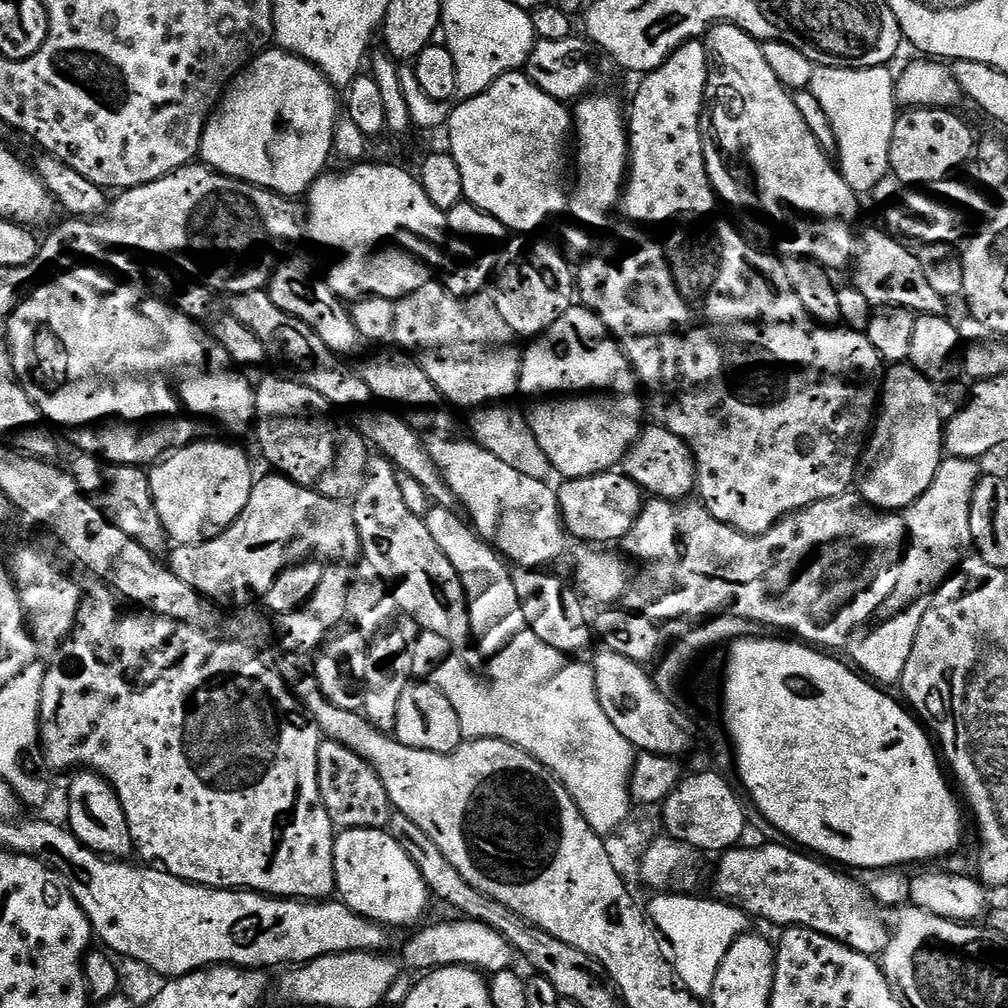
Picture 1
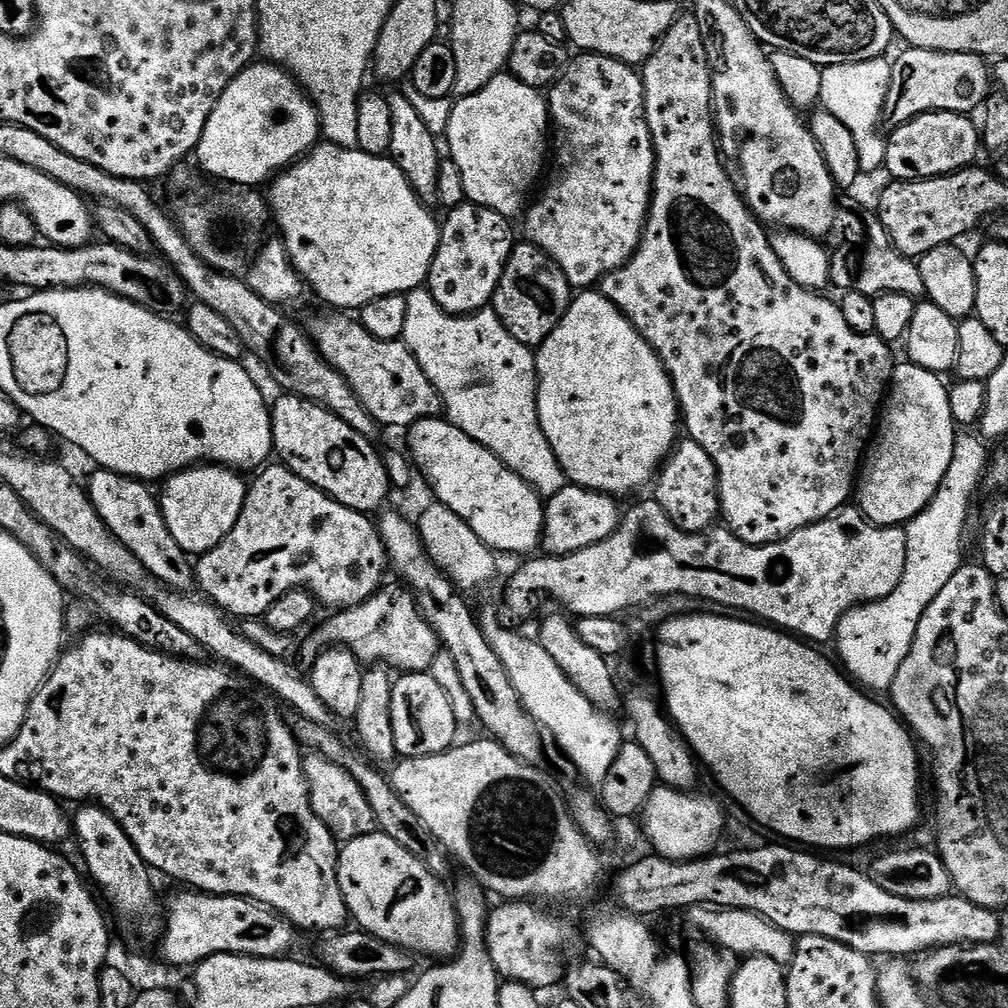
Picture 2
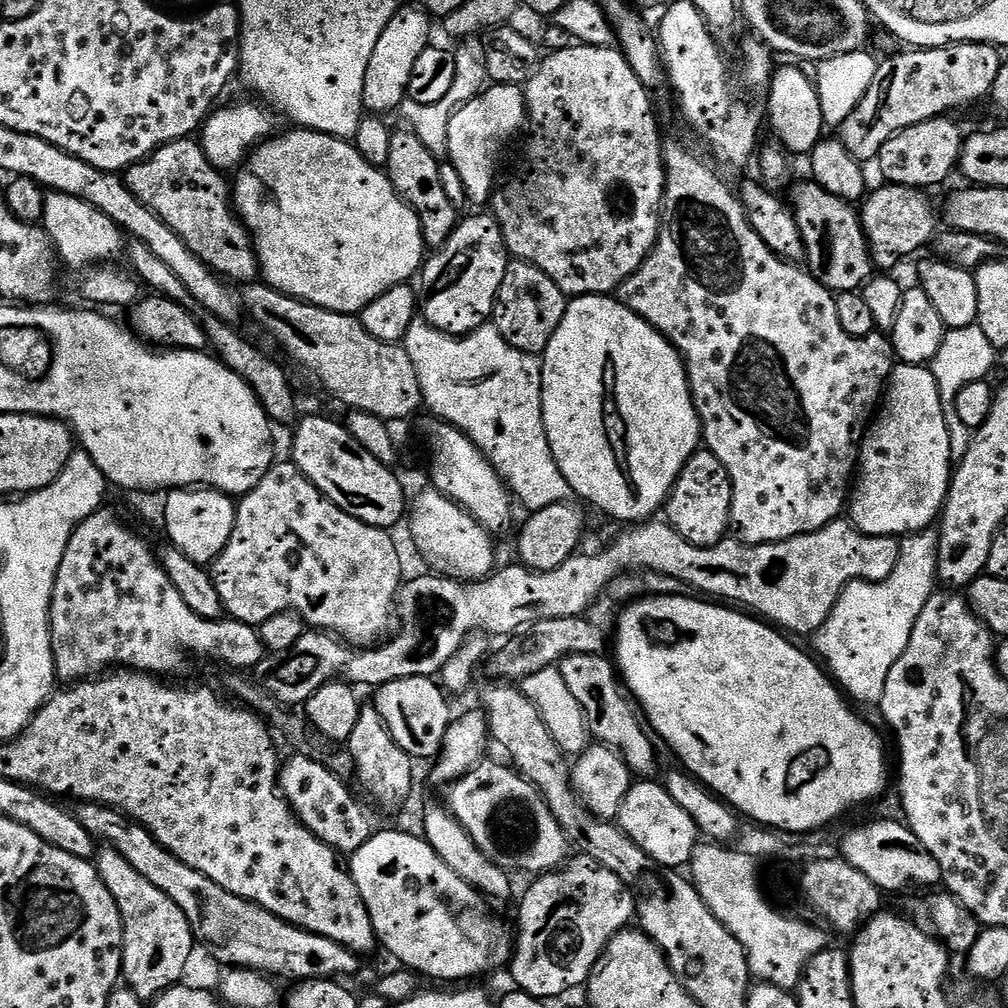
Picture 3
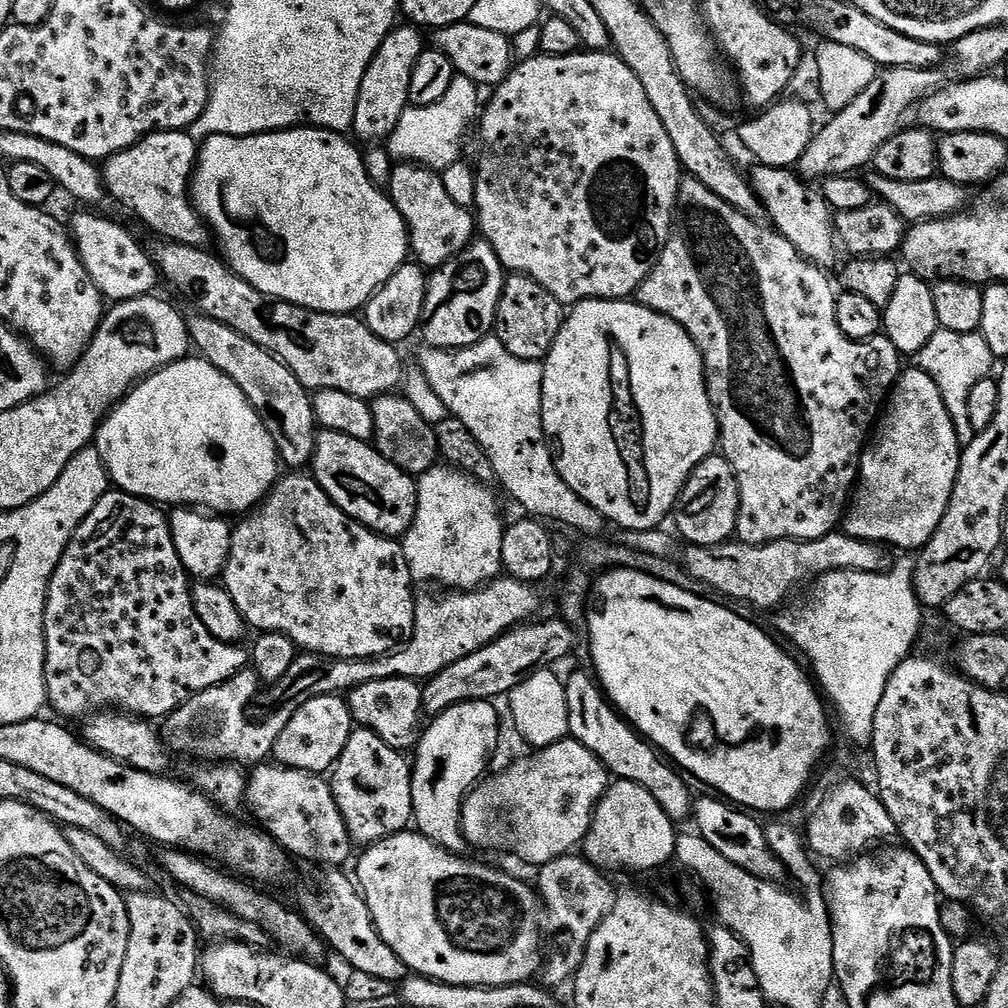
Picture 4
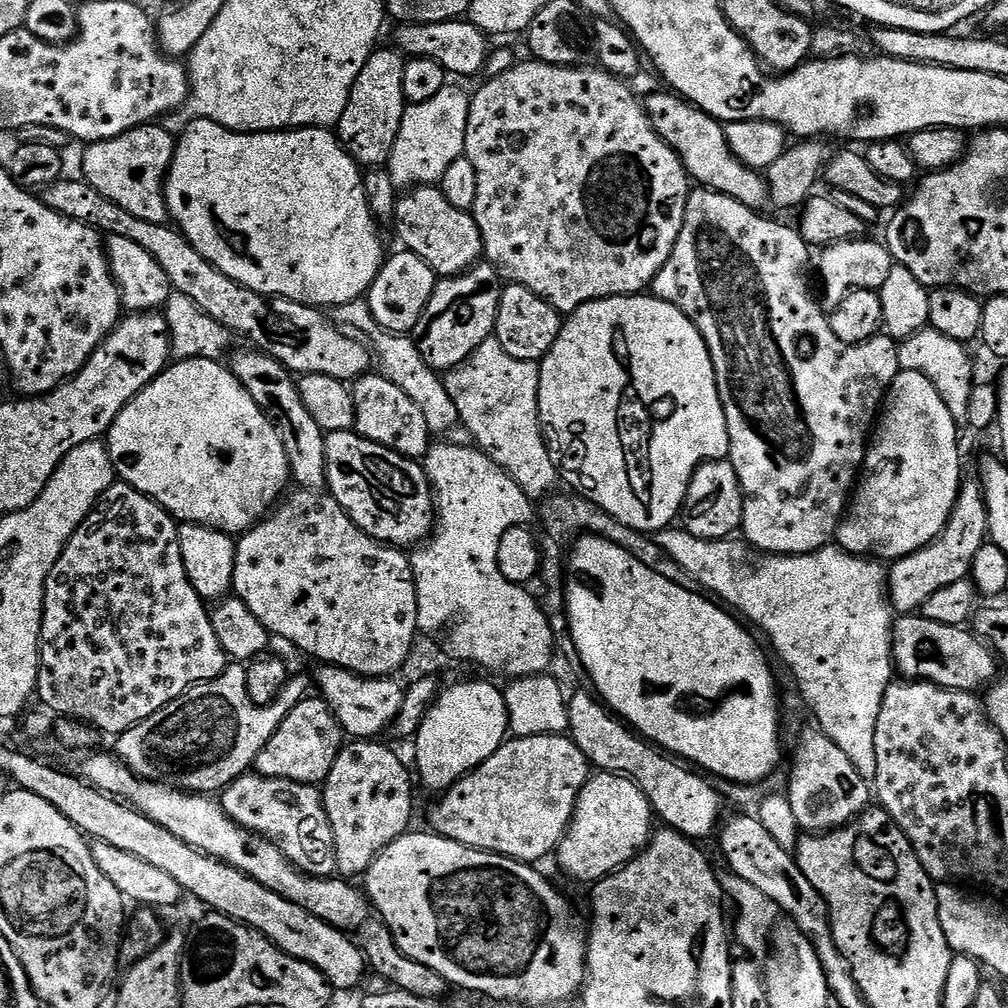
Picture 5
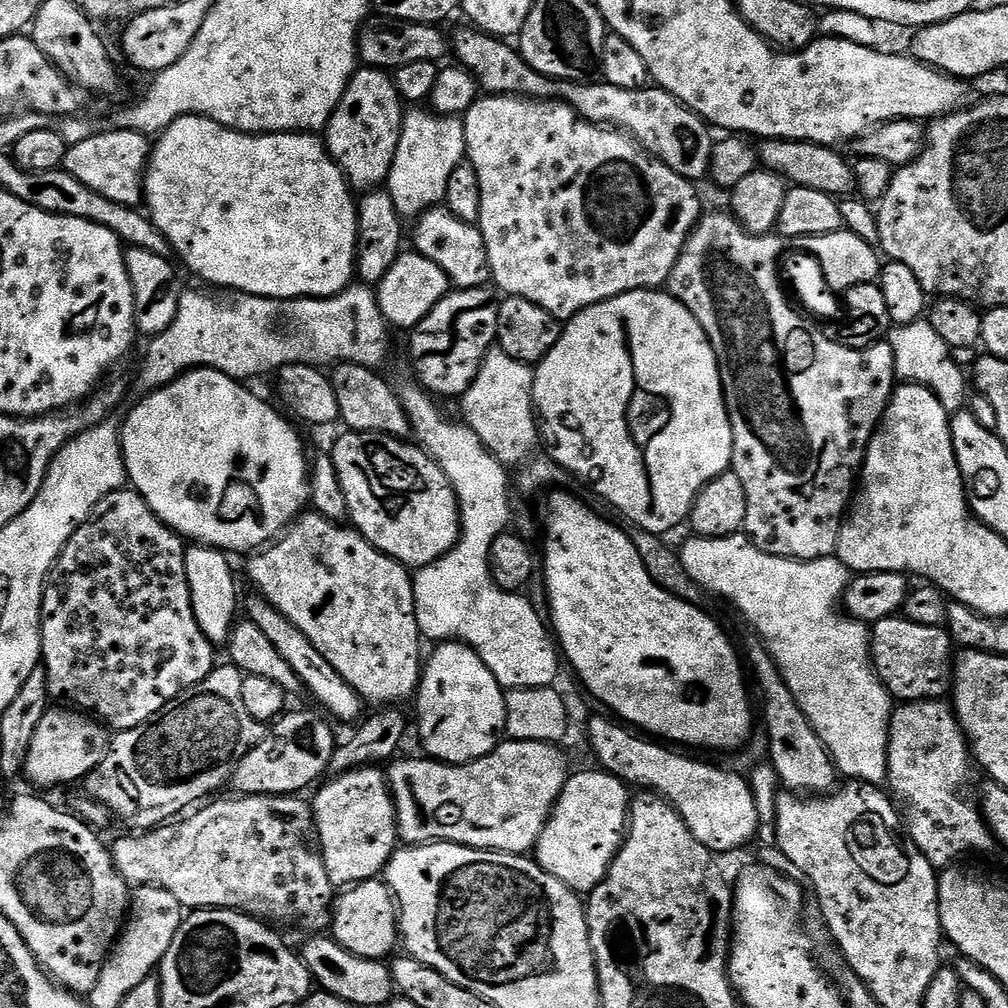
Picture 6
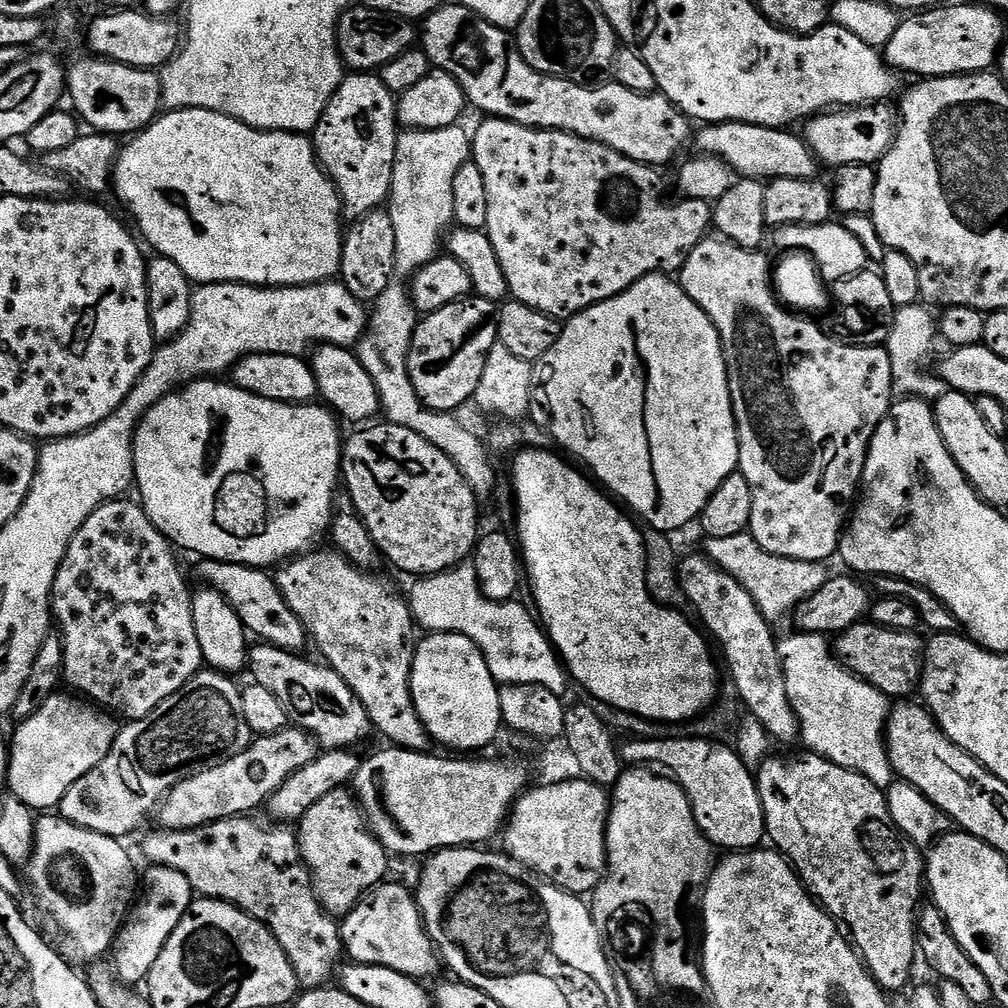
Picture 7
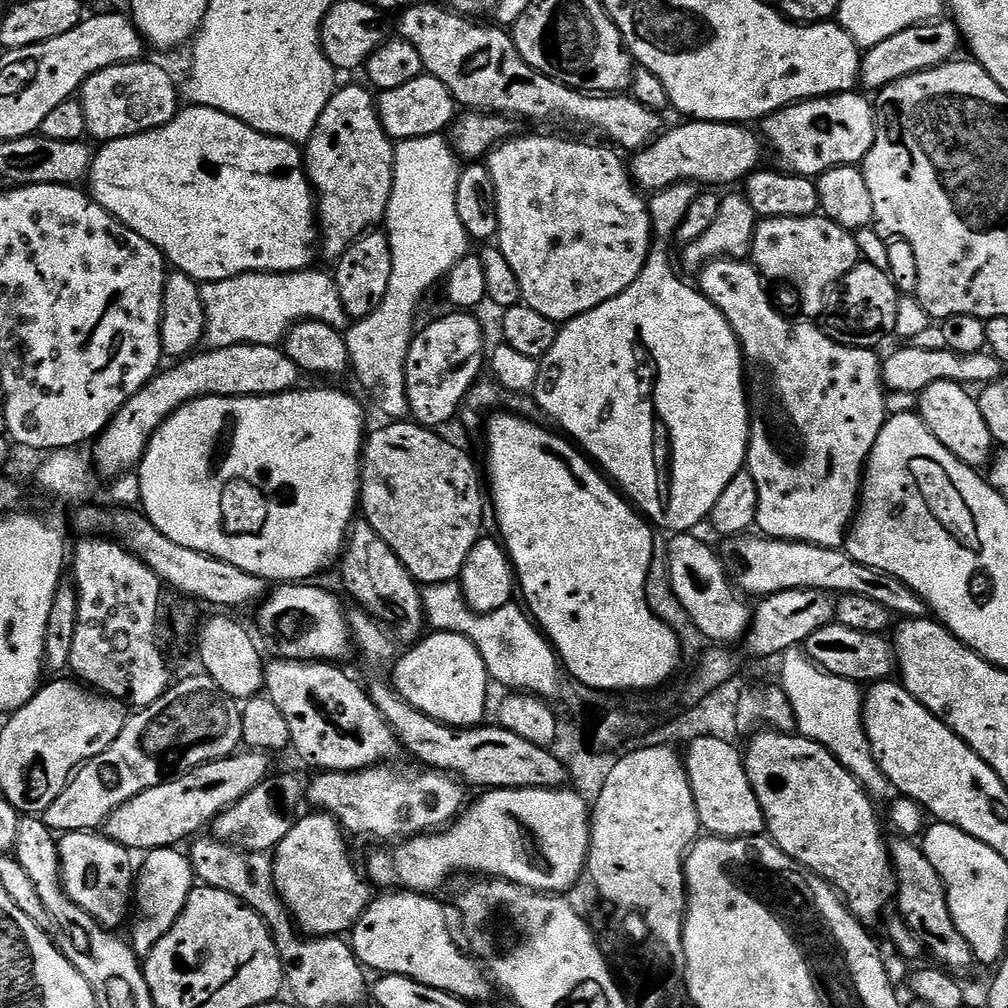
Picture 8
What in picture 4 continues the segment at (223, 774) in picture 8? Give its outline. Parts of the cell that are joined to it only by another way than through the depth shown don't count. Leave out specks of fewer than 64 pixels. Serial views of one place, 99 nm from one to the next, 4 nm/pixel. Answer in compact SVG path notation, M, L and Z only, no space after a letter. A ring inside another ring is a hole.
M343 695L310 698L305 704L298 706L294 718L286 722L286 730L278 734L275 763L307 772L327 773L335 768L342 750L346 750L346 742L353 730L352 711L348 709L348 701Z

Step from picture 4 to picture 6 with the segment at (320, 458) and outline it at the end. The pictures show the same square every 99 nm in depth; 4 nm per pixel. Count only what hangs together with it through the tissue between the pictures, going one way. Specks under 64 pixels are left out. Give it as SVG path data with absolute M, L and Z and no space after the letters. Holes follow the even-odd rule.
M351 430L343 434L345 436L338 437L336 445L330 449L330 455L338 482L342 482L342 494L346 494L351 527L362 533L379 552L386 553L409 570L424 568L445 556L460 537L460 503L438 462L429 458L423 448L404 438Z

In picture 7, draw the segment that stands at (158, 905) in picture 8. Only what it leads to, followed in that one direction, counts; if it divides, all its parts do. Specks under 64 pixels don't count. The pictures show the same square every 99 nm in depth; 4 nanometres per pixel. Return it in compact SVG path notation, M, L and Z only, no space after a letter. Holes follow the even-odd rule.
M165 864L147 870L149 872L142 876L142 895L129 911L110 953L116 977L129 986L140 986L147 981L150 970L154 970L154 962L158 962L158 954L166 946L170 934L174 934L178 922L182 922L194 899L186 874L178 874L178 870L167 868Z

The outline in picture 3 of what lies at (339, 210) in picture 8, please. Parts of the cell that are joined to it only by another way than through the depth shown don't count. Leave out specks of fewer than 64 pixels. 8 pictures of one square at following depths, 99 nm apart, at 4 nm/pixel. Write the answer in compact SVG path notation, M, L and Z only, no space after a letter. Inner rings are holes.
M405 6L386 22L386 30L382 30L382 38L378 38L378 46L374 46L374 54L370 54L370 62L366 66L366 86L362 86L364 110L368 114L395 113L408 95L410 74L414 70L422 50L430 47L428 35L432 32L433 17L419 6Z

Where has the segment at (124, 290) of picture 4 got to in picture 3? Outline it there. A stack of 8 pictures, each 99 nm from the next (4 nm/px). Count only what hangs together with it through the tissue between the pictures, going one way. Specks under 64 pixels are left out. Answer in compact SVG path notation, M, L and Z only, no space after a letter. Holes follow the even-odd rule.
M48 192L44 197L44 219L42 227L52 242L52 247L59 259L64 260L72 268L87 269L101 262L112 262L116 255L121 255L126 244L125 233L118 225L110 222L106 214L94 210L86 202L74 198L70 194Z

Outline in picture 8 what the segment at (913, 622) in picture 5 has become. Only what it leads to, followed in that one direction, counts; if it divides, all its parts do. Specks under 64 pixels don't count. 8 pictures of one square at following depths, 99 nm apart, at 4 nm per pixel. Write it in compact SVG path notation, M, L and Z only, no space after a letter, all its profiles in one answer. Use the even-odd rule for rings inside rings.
M835 622L814 630L802 648L819 668L825 668L838 678L854 680L861 686L871 686L889 679L898 668L896 649L887 635L862 634L862 630L850 630L850 626Z

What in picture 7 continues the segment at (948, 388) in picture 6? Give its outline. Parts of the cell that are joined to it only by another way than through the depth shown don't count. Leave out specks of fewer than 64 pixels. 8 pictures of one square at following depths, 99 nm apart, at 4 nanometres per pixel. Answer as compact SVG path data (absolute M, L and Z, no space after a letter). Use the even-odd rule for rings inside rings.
M920 302L896 310L894 326L886 341L892 367L892 394L896 400L915 398L935 402L944 397L946 391L944 381L936 374L928 376L927 370L924 369L924 363L927 362L932 347L938 344L938 320L935 315L931 316L927 310L929 311Z

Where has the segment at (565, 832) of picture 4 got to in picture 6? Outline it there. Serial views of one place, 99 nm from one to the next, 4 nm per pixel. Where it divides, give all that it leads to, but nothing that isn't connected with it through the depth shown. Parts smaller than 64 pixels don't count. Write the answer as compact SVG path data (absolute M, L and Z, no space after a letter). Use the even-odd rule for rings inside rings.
M508 738L497 744L490 754L468 764L446 764L431 758L393 759L387 765L386 775L388 787L392 789L392 800L396 803L399 839L408 846L443 842L515 856L531 853L570 775L568 760L560 750L554 744Z

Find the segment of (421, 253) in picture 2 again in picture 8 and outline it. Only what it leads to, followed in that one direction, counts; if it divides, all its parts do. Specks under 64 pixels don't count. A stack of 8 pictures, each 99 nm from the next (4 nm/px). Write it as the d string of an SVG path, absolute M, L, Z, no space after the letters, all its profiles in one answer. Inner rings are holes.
M184 106L177 111L173 120L166 122L166 126L158 126L149 132L110 140L101 143L99 147L100 149L98 147L95 149L92 167L88 169L86 177L86 188L92 199L118 222L134 230L134 234L146 238L146 242L153 244L175 271L186 273L191 280L211 282L240 276L244 272L302 272L313 267L312 259L315 258L316 252L318 256L316 198L312 183L308 180L308 173L304 171L304 153L299 143L262 134L246 126L246 122L222 110Z

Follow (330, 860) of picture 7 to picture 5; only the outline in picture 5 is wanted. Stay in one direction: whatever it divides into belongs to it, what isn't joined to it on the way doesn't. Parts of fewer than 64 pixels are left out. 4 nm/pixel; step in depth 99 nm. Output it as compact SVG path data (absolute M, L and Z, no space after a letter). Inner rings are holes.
M357 739L355 742L348 742L343 745L338 754L338 758L334 762L334 766L330 770L328 777L322 781L322 795L324 798L324 809L328 815L328 821L330 826L334 830L334 850L336 851L336 872L344 878L356 878L352 876L363 877L367 873L368 869L371 868L372 863L380 857L380 851L386 846L390 846L399 838L404 835L405 832L409 831L410 825L408 824L412 820L412 780L414 784L414 776L406 765L400 761L400 756L396 752L391 752L384 744L376 744L375 739L361 740Z

